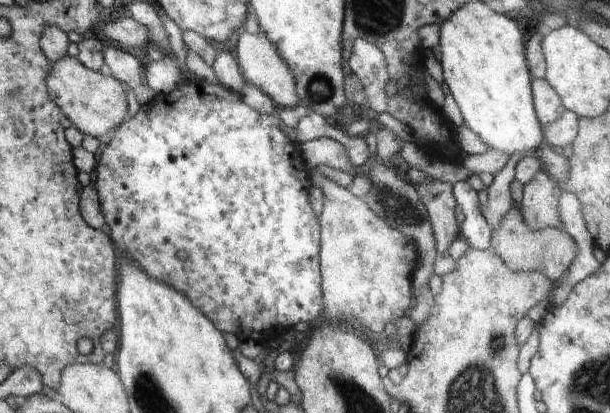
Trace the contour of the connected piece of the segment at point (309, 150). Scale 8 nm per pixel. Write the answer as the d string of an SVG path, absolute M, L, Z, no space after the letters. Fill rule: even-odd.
M321 138L299 144L299 146L306 163L311 166L324 164L336 168L336 170L342 170L350 174L355 173L355 166L352 161L348 160L347 150L341 142Z

